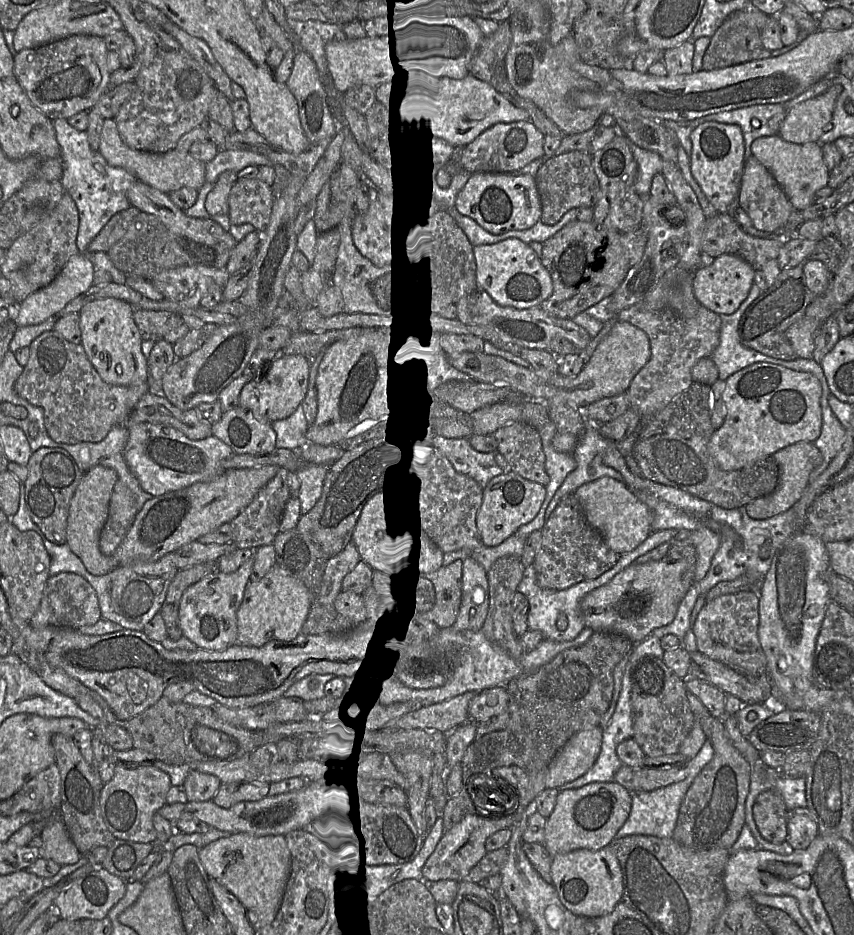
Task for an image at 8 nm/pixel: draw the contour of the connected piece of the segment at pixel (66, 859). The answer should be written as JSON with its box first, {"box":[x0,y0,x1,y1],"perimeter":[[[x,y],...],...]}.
{"box":[40,819,81,866],"perimeter":[[[62,819],[50,821],[42,830],[40,857],[52,860],[61,866],[76,863],[81,853],[73,843]]]}

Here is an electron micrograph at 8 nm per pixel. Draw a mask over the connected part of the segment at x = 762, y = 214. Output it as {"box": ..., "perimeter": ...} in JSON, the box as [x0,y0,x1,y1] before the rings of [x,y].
{"box":[739,155,795,234],"perimeter":[[[753,155],[744,164],[744,172],[739,191],[739,206],[751,218],[753,227],[770,234],[783,227],[795,210],[771,172]]]}

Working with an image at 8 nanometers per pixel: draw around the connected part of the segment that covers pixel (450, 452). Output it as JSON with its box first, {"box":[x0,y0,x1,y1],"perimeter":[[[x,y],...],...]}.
{"box":[424,438,505,489],"perimeter":[[[467,438],[436,439],[424,451],[445,457],[457,472],[473,478],[482,489],[493,477],[505,472],[496,464],[495,453],[476,451]]]}

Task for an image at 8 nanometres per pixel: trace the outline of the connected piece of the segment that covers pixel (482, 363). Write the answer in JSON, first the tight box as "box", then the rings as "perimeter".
{"box":[448,317,650,407],"perimeter":[[[616,317],[609,333],[601,340],[581,371],[575,376],[557,374],[546,381],[531,368],[524,368],[485,352],[461,352],[452,355],[448,363],[475,382],[509,387],[515,393],[545,404],[553,401],[553,403],[583,407],[602,398],[624,393],[635,375],[649,361],[650,356],[648,335],[637,326]]]}

